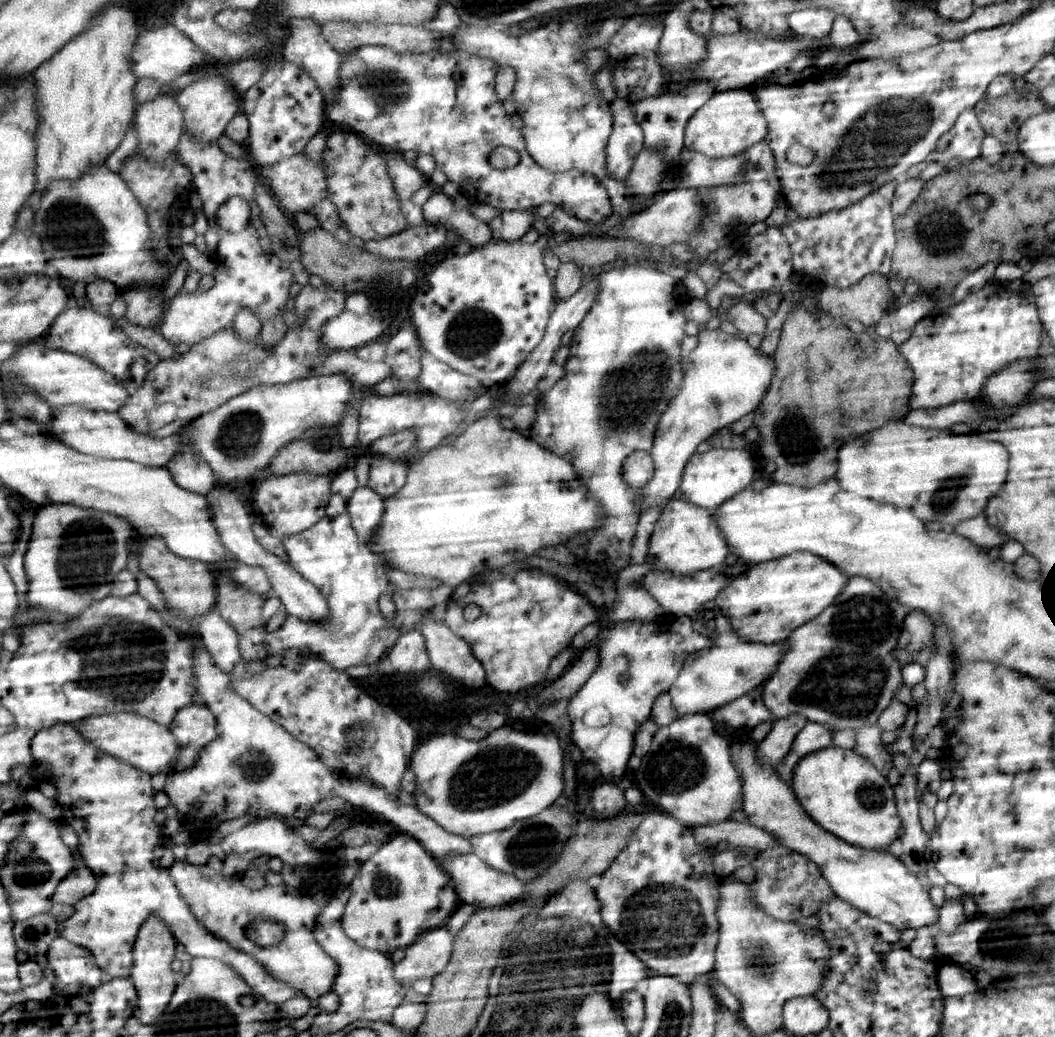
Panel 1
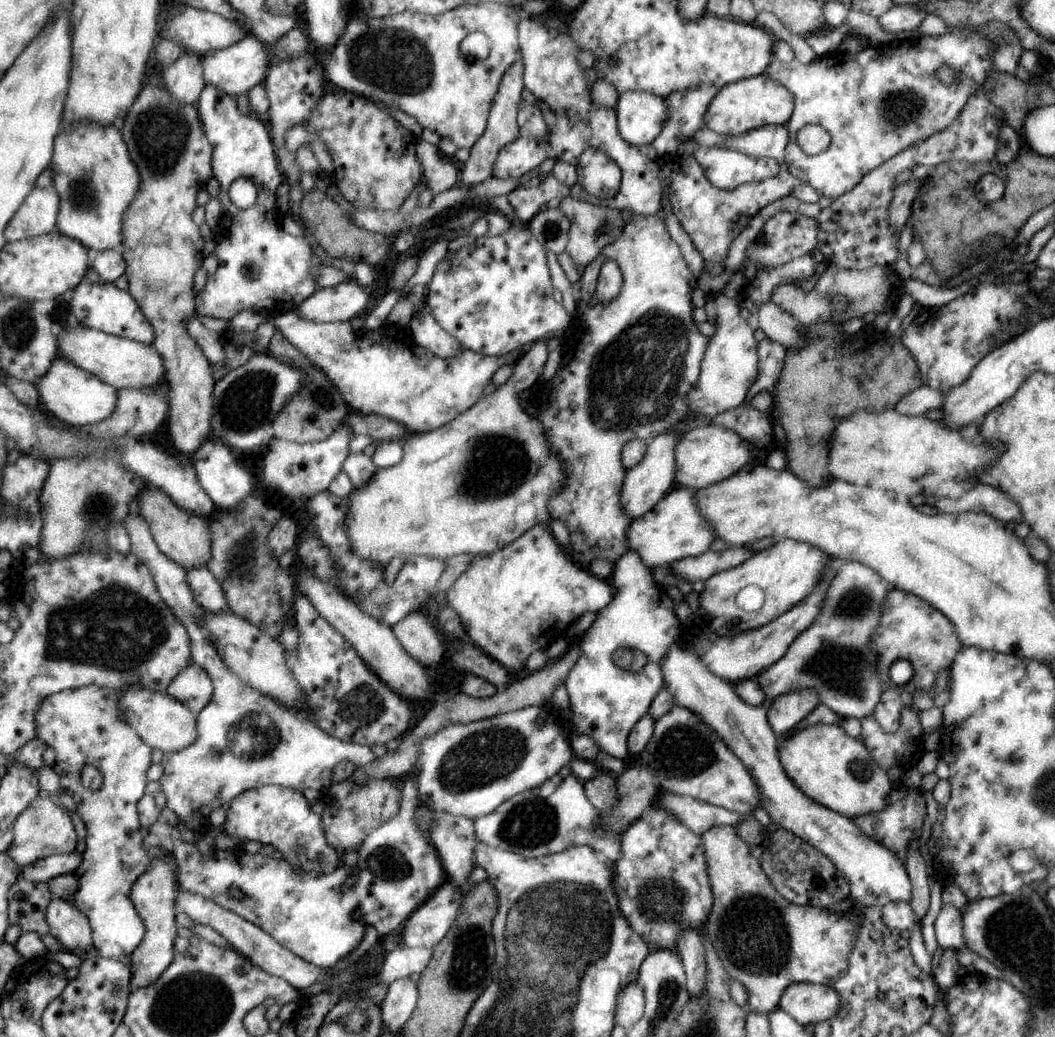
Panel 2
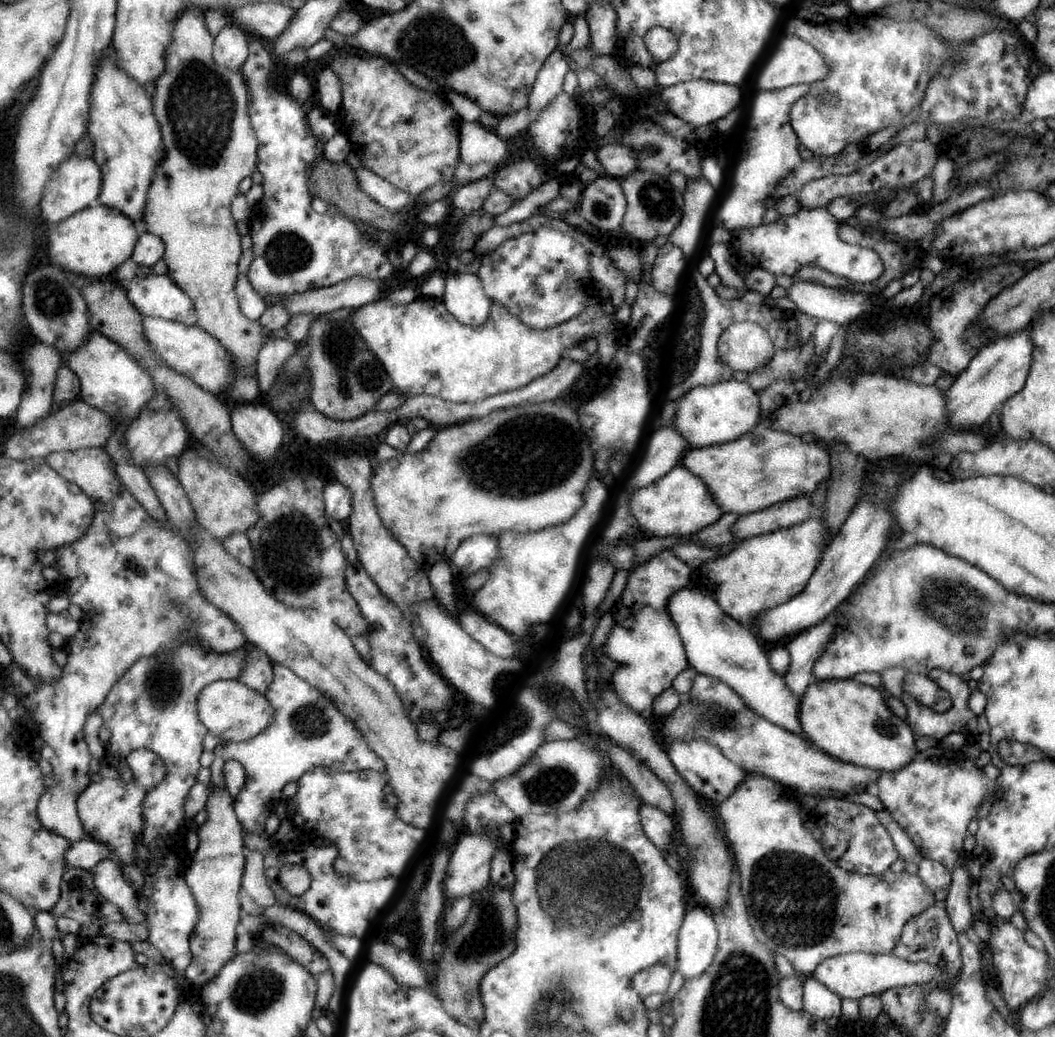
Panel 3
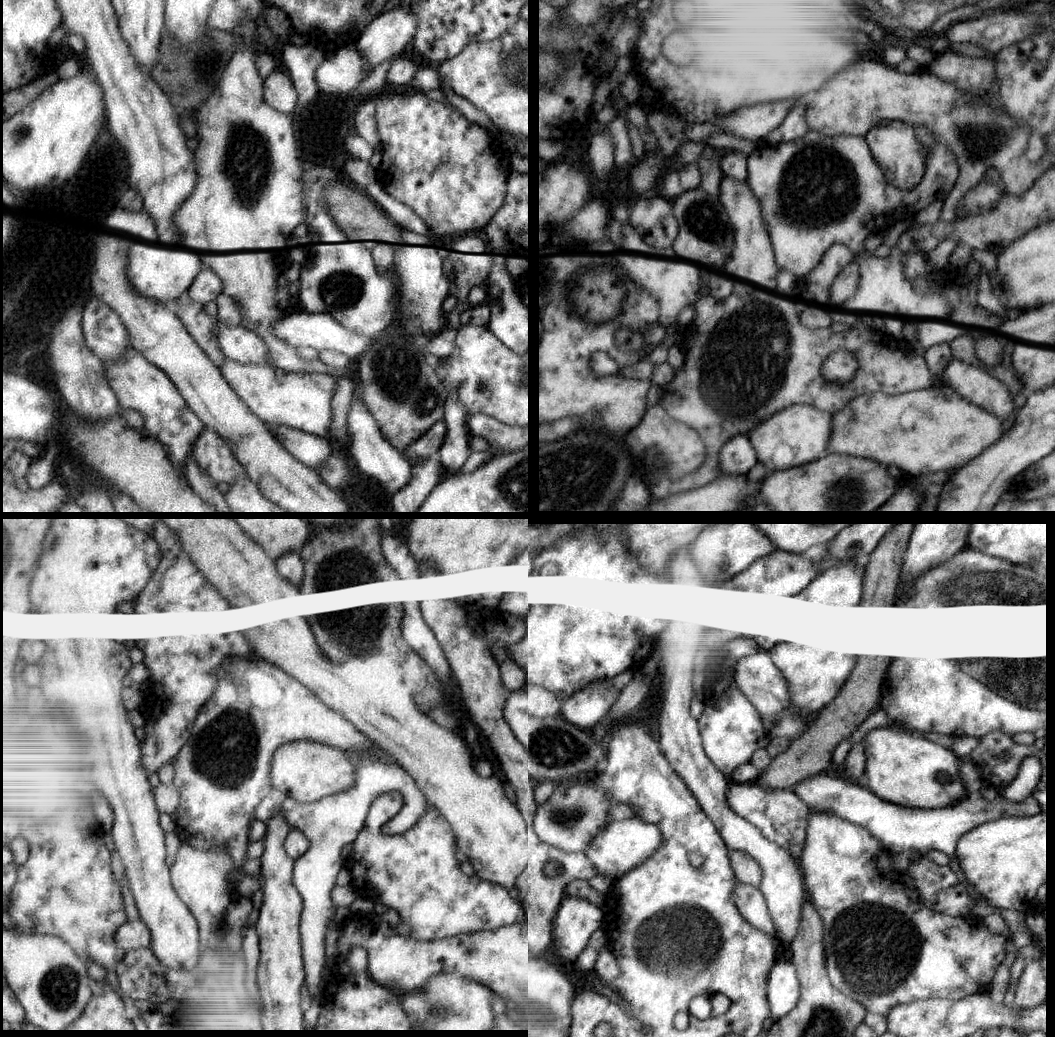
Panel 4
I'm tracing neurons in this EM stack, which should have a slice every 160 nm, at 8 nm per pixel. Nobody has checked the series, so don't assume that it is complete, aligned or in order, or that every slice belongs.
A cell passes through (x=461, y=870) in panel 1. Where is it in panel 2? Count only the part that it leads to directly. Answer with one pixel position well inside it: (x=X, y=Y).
(x=502, y=1036)

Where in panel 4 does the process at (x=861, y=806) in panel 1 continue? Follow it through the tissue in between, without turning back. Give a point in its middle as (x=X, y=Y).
(x=904, y=769)

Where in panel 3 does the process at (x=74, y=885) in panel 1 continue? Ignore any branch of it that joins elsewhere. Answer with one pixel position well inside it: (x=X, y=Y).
(x=84, y=854)

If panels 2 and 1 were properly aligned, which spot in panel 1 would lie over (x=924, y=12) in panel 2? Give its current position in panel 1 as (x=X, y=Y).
(x=911, y=26)

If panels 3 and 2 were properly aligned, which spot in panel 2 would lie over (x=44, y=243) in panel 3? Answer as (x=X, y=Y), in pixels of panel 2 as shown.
(x=4, y=258)

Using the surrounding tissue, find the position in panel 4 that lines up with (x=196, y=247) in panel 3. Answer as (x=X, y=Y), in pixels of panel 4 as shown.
(x=251, y=282)

